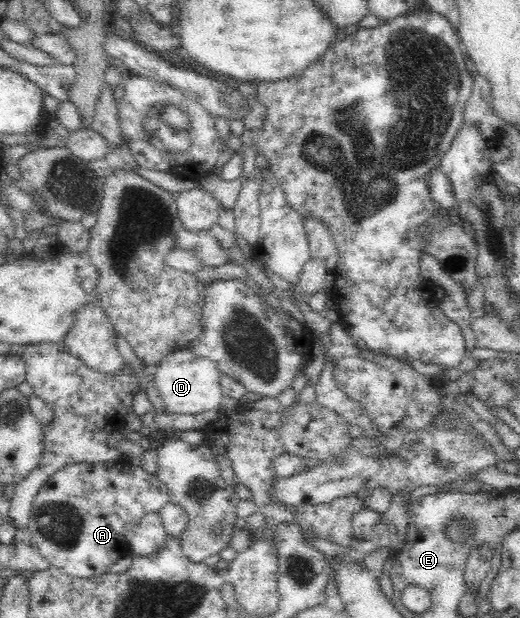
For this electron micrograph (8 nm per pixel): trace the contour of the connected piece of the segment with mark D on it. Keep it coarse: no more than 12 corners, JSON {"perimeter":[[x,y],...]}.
{"perimeter":[[189,348],[154,369],[172,414],[219,410],[217,364]]}

